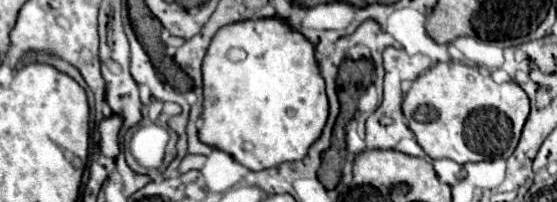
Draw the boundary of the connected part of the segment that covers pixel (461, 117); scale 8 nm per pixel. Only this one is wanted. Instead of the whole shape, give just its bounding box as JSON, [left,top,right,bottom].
[402,61,530,165]

